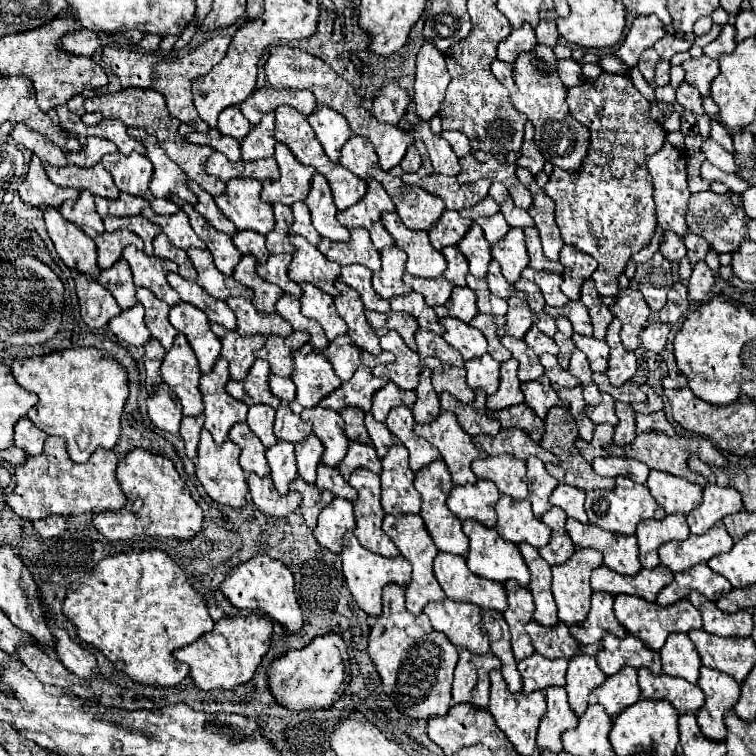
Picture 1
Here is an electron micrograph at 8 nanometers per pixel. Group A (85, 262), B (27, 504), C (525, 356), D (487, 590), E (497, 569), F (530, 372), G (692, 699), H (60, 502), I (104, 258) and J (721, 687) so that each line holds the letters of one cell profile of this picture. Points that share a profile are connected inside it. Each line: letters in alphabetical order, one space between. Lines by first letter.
A
B H
C F
D
E
G
I
J

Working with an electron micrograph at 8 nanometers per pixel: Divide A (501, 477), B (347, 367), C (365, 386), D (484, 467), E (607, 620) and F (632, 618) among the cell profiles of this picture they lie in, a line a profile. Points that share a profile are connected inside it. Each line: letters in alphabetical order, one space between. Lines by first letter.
A D
B
C
E
F

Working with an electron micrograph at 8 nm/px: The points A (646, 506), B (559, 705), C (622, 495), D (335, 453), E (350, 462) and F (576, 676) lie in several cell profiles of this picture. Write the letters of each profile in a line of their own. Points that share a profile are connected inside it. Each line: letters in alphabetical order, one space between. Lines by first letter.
A C
B
D
E
F

